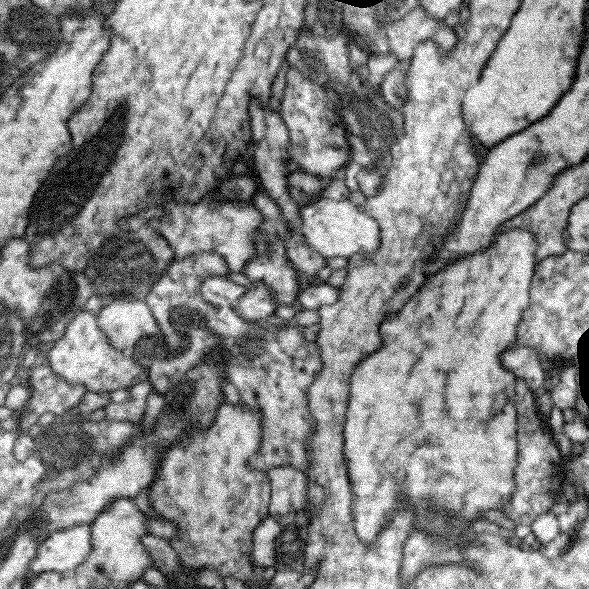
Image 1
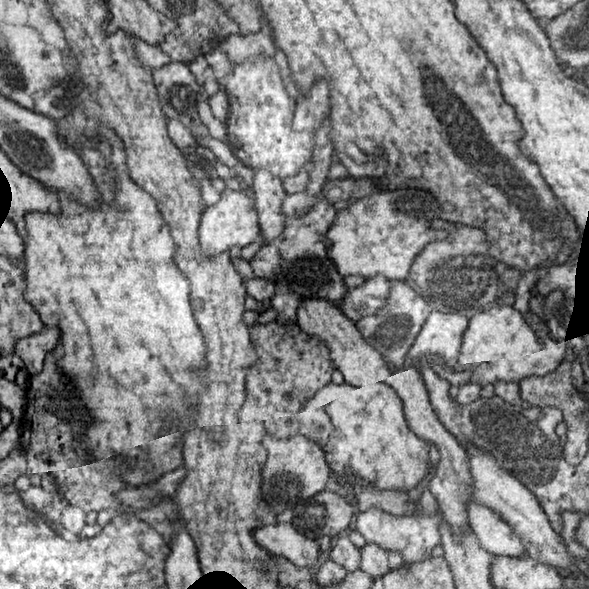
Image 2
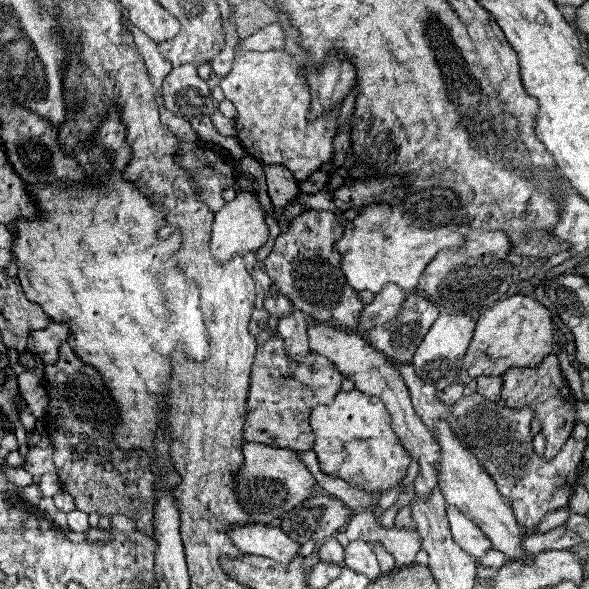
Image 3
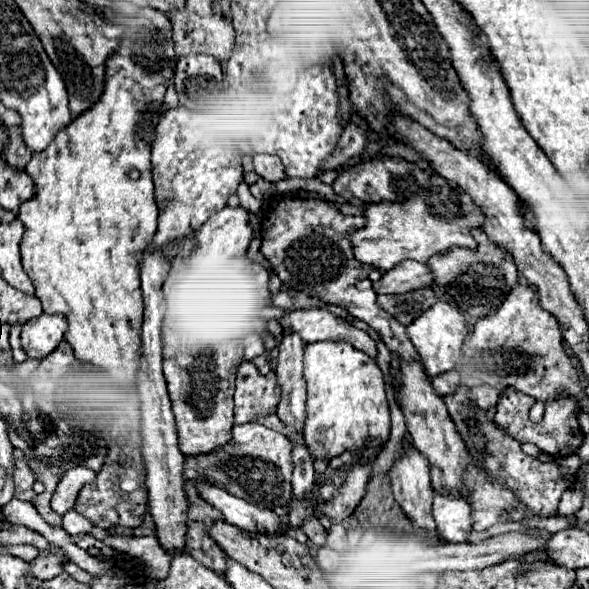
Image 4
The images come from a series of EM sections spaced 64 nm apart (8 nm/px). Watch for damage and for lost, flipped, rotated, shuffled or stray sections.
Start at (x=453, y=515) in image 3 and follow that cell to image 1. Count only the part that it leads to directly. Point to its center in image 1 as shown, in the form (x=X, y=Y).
(x=63, y=551)

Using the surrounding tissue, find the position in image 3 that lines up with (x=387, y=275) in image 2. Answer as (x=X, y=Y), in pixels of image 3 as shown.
(x=394, y=286)

